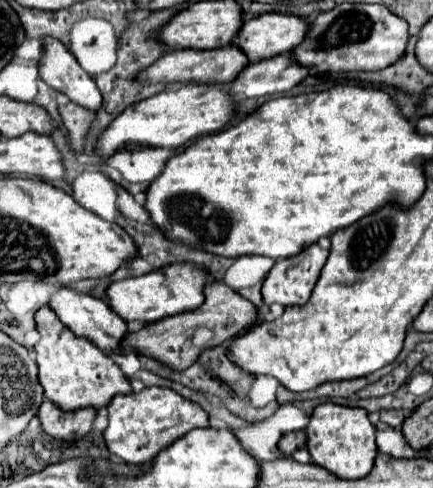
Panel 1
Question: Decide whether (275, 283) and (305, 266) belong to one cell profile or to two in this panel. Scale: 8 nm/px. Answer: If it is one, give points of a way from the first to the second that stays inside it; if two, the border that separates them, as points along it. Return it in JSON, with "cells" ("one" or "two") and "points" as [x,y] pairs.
{"cells":"one","points":[[280,267],[290,263]]}

